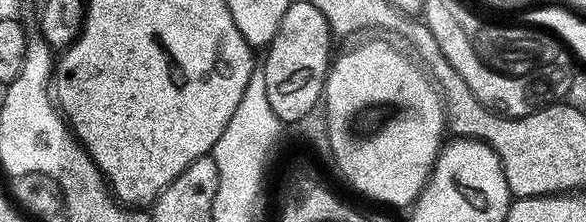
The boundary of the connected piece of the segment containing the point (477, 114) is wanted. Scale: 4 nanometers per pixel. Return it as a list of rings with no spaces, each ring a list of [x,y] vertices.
[[[445,63],[437,64],[428,69],[428,73],[442,95],[449,132],[454,137],[471,137],[474,141],[482,141],[492,147],[492,151],[496,151],[500,159],[504,179],[515,198],[553,197],[554,109],[550,107],[550,113],[537,109],[532,115],[504,117],[501,113],[494,113],[484,107],[484,103],[480,103],[480,99],[472,95],[472,87],[464,83],[456,67]]]

